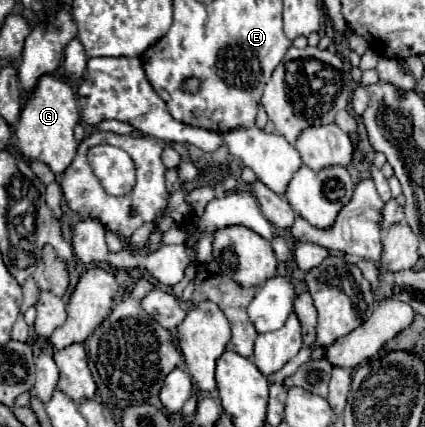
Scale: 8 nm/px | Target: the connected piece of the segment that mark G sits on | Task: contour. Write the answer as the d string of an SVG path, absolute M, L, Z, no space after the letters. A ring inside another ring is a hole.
M46 74L38 78L36 88L28 94L26 104L20 112L20 120L16 124L16 138L18 138L18 150L24 154L26 160L38 160L50 166L54 174L62 174L72 158L76 156L78 142L74 138L74 126L78 124L78 106L76 106L76 96L72 88Z

